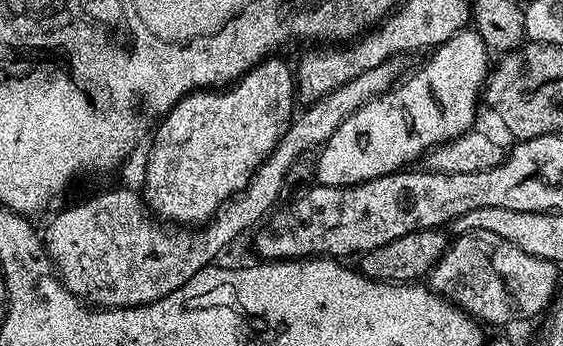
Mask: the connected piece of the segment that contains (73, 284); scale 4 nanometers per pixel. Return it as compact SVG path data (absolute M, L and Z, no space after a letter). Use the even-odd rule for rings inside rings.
M392 60L385 64L377 64L377 68L369 68L369 72L361 72L349 84L329 92L321 100L310 103L303 115L296 117L283 133L283 139L272 152L271 157L264 160L255 170L255 175L249 180L246 190L237 192L221 207L219 213L210 222L198 228L184 228L178 224L164 224L156 220L151 211L147 209L142 197L131 190L107 190L104 194L95 194L68 210L63 210L42 231L43 245L47 254L55 263L57 276L77 297L96 308L110 308L112 306L144 306L150 302L161 300L169 296L169 292L177 292L177 288L184 286L197 272L206 266L212 265L215 258L234 238L242 236L246 230L254 231L276 209L279 197L283 194L283 185L287 182L287 173L291 165L302 156L306 150L314 151L322 147L323 143L337 132L337 128L357 108L361 108L369 100L386 94L400 81L398 61Z

